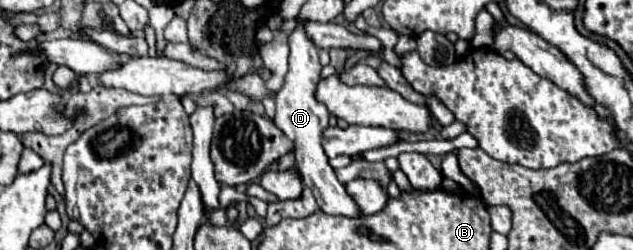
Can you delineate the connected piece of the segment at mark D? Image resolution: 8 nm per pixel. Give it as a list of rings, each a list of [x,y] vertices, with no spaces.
[[[302,20],[300,26],[290,34],[288,38],[290,44],[290,58],[288,58],[288,72],[284,78],[284,86],[276,92],[276,116],[274,124],[294,142],[296,146],[296,168],[302,174],[304,184],[314,192],[316,202],[324,214],[336,214],[336,216],[346,216],[346,218],[360,218],[360,206],[352,202],[350,194],[344,190],[344,186],[338,182],[334,170],[328,164],[328,158],[322,150],[322,130],[328,126],[330,112],[328,108],[318,102],[316,98],[316,86],[320,82],[320,62],[318,62],[318,48],[306,38]]]

